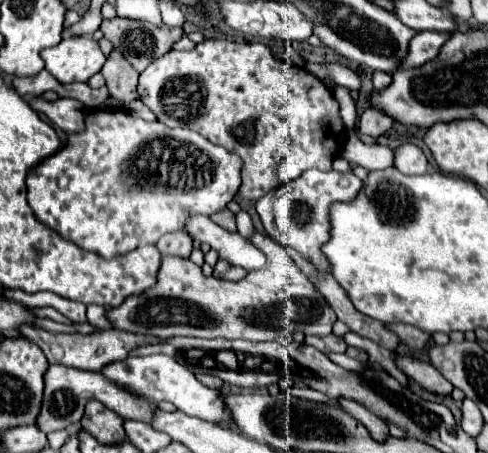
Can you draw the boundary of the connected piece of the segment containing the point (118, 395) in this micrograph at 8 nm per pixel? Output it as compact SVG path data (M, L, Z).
M52 364L48 368L44 380L46 380L44 402L42 402L42 412L38 416L36 426L42 428L46 434L54 432L54 430L64 430L70 424L80 422L82 414L84 414L84 406L88 400L102 402L106 408L114 410L122 418L144 420L144 422L150 422L154 418L154 408L150 406L150 402L146 402L146 400L142 400L142 398L138 398L126 390L118 390L118 386L114 386L114 382L110 382L108 378L102 378L100 372L86 372L86 370L78 370L78 368Z

